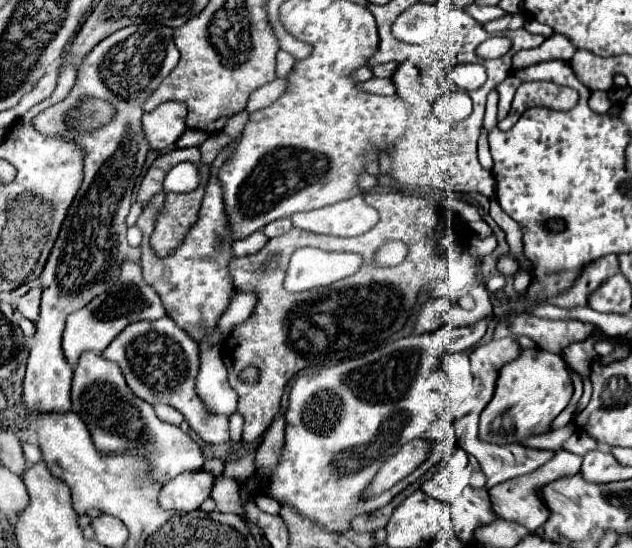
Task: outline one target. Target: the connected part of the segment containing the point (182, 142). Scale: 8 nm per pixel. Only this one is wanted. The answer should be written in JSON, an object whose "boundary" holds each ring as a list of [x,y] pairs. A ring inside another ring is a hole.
{"boundary":[[[187,129],[185,133],[183,133],[183,137],[175,143],[175,147],[199,147],[203,141],[207,139],[207,135],[205,133],[201,133],[201,131],[191,131],[191,129]]]}

